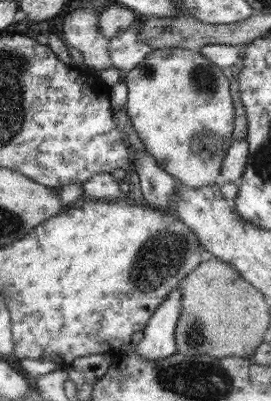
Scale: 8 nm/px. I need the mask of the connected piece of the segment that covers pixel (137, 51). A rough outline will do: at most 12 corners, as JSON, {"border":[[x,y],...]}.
{"border":[[143,17],[110,38],[114,68],[132,70],[151,50],[139,38]]}

